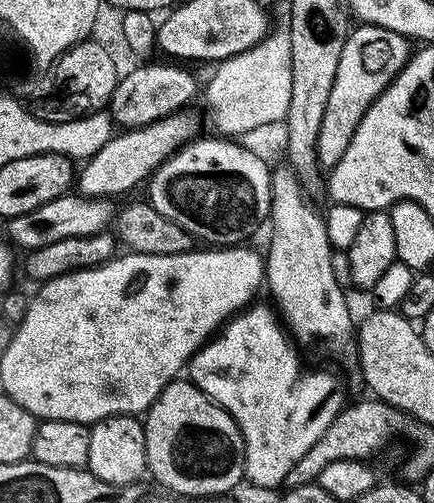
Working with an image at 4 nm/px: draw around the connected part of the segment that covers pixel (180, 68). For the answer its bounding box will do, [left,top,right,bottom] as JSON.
[108,63,200,130]

